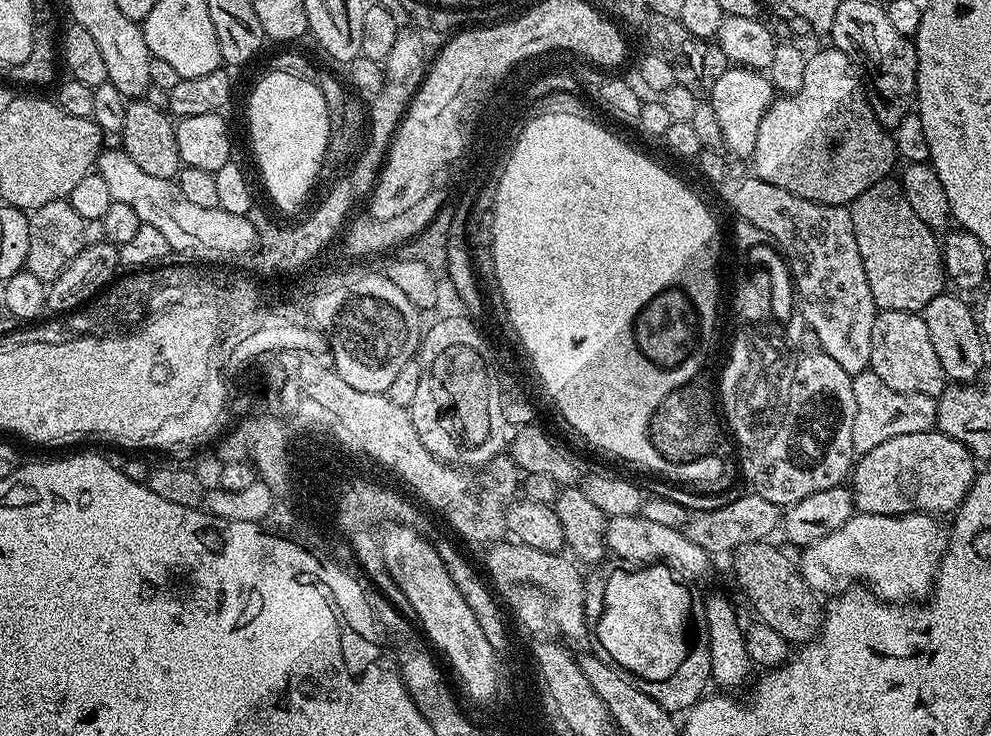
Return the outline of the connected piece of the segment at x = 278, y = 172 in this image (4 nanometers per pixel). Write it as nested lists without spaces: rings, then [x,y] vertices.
[[[279,70],[269,73],[257,82],[248,100],[248,136],[269,198],[282,211],[292,212],[315,186],[320,163],[328,155],[328,103],[309,80]]]

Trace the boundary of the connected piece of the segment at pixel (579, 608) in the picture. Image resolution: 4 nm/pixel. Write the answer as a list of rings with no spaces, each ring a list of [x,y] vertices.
[[[519,542],[504,543],[493,543],[487,549],[488,572],[496,583],[494,588],[499,599],[512,607],[513,614],[529,628],[529,633],[565,641],[580,640],[587,632],[589,635],[589,625],[588,628],[584,625],[588,620],[584,609],[584,580],[575,568],[577,565],[564,554],[534,550],[534,546]]]

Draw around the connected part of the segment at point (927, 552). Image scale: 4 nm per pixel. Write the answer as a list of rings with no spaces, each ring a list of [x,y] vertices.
[[[865,512],[853,514],[841,528],[834,530],[834,534],[826,534],[826,538],[808,545],[807,548],[799,553],[798,567],[800,573],[804,576],[804,581],[808,584],[809,588],[817,594],[823,594],[823,592],[836,592],[832,594],[840,594],[848,587],[861,584],[866,586],[868,591],[874,593],[875,596],[879,596],[881,600],[889,604],[899,605],[901,602],[923,601],[934,587],[937,567],[940,561],[944,559],[944,553],[948,546],[948,532],[945,525],[943,528],[936,520],[939,519],[935,515],[926,512],[911,512],[910,514],[902,514],[901,516],[883,516],[882,514],[866,514]]]

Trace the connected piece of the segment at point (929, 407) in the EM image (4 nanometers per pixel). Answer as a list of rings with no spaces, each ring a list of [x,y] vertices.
[[[871,370],[857,372],[852,377],[854,386],[854,434],[852,435],[853,453],[863,454],[874,450],[874,446],[882,446],[890,438],[898,438],[898,434],[922,434],[936,428],[937,397],[926,394],[902,394],[898,390],[890,390],[878,374]]]

